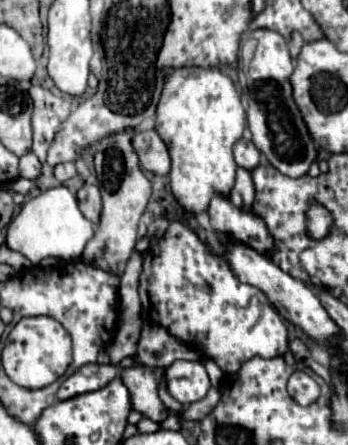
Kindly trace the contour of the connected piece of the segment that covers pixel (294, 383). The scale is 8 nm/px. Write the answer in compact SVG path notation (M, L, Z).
M296 370L287 383L289 395L299 405L311 405L319 397L319 386L315 379L304 371Z

